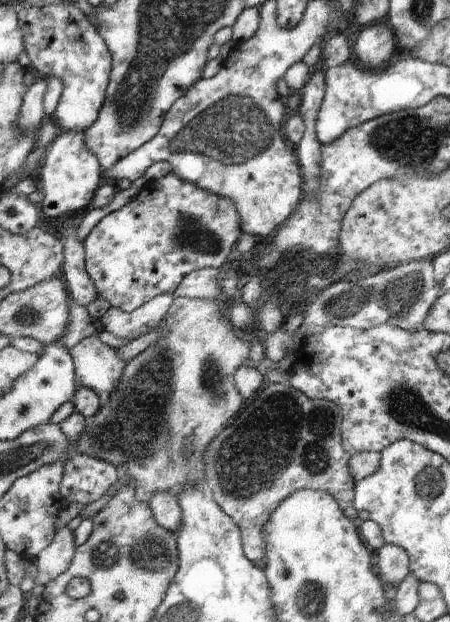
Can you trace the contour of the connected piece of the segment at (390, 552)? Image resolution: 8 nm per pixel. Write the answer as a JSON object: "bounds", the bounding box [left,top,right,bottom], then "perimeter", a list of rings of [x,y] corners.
{"bounds":[378,543,409,590],"perimeter":[[[386,543],[378,550],[378,563],[380,569],[378,578],[386,590],[386,586],[393,584],[397,588],[402,580],[409,574],[409,557],[398,546]]]}

